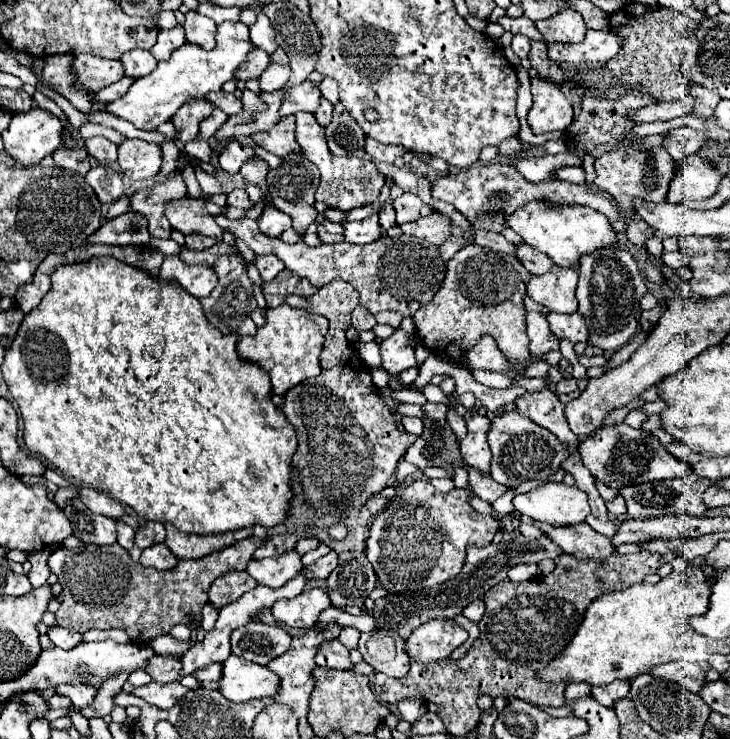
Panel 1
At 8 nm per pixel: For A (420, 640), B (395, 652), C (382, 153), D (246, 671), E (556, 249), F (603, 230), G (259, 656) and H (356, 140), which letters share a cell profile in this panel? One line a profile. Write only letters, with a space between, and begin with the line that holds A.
A
B
C
D
E F
G
H

